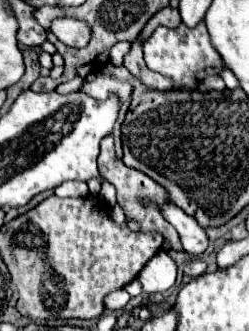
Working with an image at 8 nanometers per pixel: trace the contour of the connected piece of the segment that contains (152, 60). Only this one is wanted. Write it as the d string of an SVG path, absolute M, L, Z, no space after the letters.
M183 23L177 29L157 27L155 33L145 41L145 63L151 71L157 71L157 73L173 79L175 83L183 83L183 85L201 83L207 75L219 73L223 67L221 57L217 55L215 47L209 41L205 23L199 23L193 29L189 29Z

